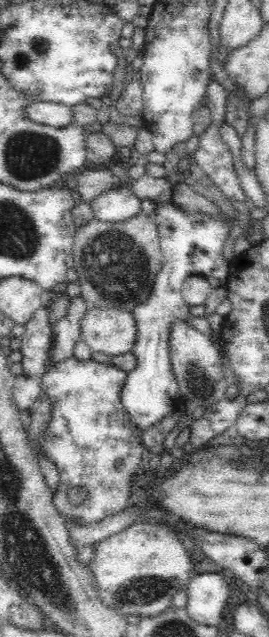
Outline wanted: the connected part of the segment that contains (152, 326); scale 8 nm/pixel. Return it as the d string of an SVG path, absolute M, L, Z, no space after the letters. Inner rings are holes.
M171 201L155 205L151 220L155 222L159 232L163 261L150 298L134 308L137 338L131 352L136 357L136 369L126 373L126 382L120 388L120 401L125 406L130 421L143 434L160 424L182 402L170 359L170 334L176 322L187 322L189 325L195 323L189 314L189 305L181 296L186 278L190 275L204 275L225 282L231 270L222 256L224 240L230 234L229 218L223 224L205 213L186 214L182 207Z

